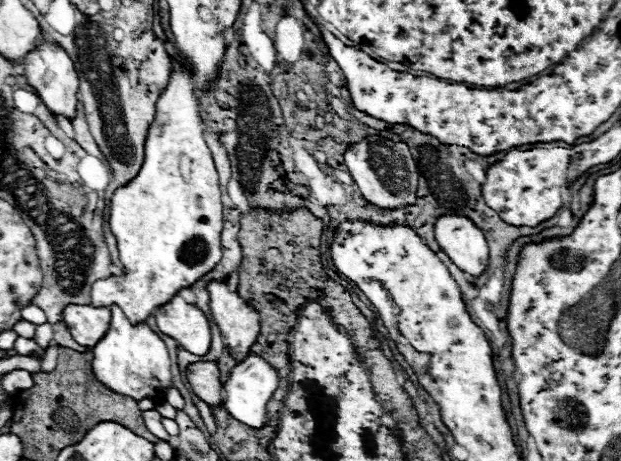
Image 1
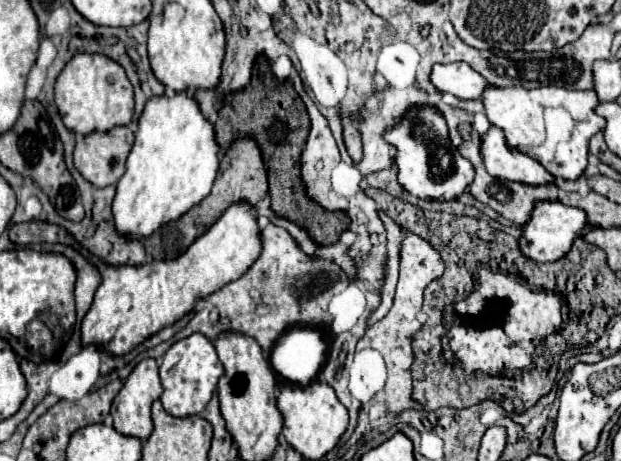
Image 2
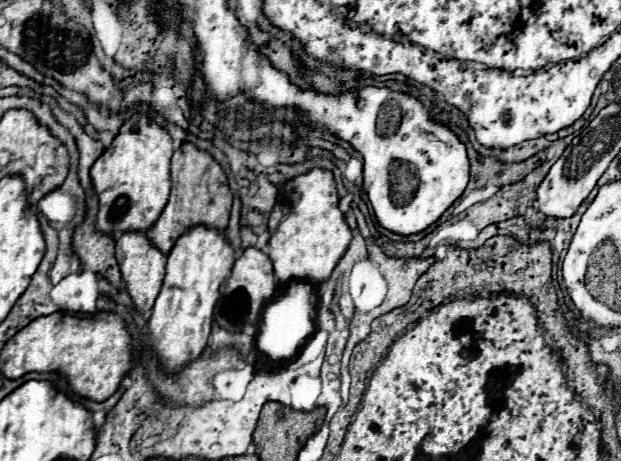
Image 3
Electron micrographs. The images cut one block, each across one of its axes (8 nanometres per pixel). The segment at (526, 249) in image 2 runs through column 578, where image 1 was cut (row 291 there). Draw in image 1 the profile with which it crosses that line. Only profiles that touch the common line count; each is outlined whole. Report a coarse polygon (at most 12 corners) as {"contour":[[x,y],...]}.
{"contour":[[210,282],[212,322],[242,362],[260,316],[226,282]]}

